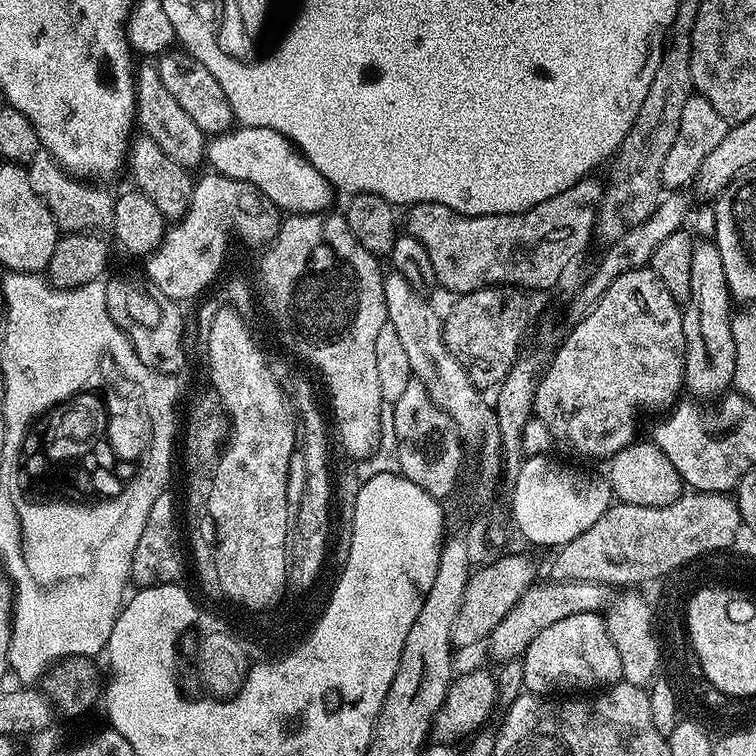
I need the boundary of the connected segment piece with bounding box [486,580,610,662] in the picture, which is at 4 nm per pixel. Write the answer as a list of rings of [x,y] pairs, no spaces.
[[[558,580],[547,582],[548,584],[533,583],[528,588],[519,602],[494,626],[494,630],[488,635],[486,649],[496,662],[515,660],[523,657],[524,651],[546,630],[546,626],[560,621],[561,618],[570,618],[570,614],[586,614],[587,612],[603,613],[610,603],[609,585],[595,584],[594,582],[582,582],[581,580]]]

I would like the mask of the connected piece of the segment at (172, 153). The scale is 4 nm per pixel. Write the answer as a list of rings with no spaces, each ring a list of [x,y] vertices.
[[[144,64],[135,69],[136,77],[136,114],[138,128],[143,135],[154,140],[155,145],[172,158],[178,166],[187,170],[195,170],[199,164],[205,163],[206,133],[194,126],[190,114],[178,106],[178,101],[170,95],[170,90],[162,86],[159,67]]]

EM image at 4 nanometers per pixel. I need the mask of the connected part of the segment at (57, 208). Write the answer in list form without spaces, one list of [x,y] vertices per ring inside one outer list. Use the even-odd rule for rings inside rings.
[[[43,150],[34,154],[34,158],[26,167],[30,187],[33,188],[34,194],[38,194],[38,198],[42,198],[42,202],[46,202],[50,214],[54,214],[54,222],[61,233],[99,233],[101,230],[111,229],[116,201],[113,193],[110,194],[104,189],[107,187],[72,175],[49,152]]]

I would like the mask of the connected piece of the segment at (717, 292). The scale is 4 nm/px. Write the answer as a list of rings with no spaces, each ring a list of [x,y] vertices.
[[[701,239],[693,243],[690,258],[690,298],[683,305],[684,321],[684,388],[693,397],[719,398],[733,387],[736,347],[732,333],[734,301],[728,294],[722,258],[715,243]]]

